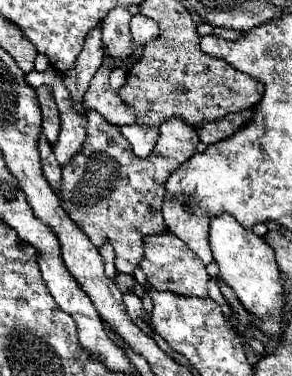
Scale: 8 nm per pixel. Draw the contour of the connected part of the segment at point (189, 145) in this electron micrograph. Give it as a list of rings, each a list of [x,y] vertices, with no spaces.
[[[88,111],[88,137],[84,147],[66,163],[62,165],[62,185],[58,189],[58,197],[62,203],[62,209],[68,213],[68,217],[90,237],[90,241],[96,247],[102,247],[106,241],[112,243],[114,255],[116,255],[116,269],[120,273],[132,275],[138,267],[138,261],[142,257],[142,239],[146,235],[164,233],[164,217],[160,211],[160,203],[164,199],[164,183],[168,175],[172,175],[184,161],[188,161],[196,153],[198,145],[198,133],[194,127],[184,123],[178,117],[172,117],[160,125],[160,139],[150,153],[150,157],[140,159],[132,153],[130,143],[122,137],[120,129],[112,123],[108,123],[98,111]]]

